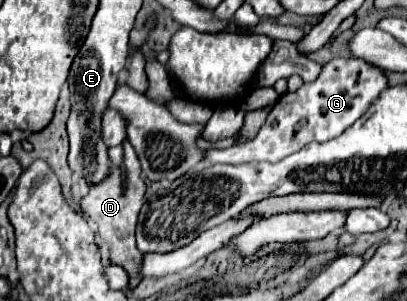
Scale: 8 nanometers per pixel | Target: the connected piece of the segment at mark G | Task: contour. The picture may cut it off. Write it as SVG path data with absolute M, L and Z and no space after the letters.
M333 58L327 66L323 66L323 72L315 82L303 84L297 92L279 96L275 108L269 112L265 124L253 140L225 150L211 148L203 164L241 164L259 160L277 162L301 150L309 142L325 142L335 138L349 128L385 88L387 78L377 66L371 66L361 58Z

